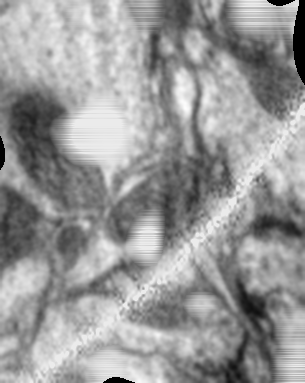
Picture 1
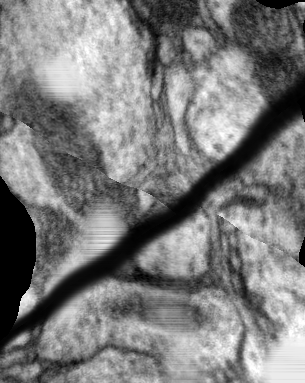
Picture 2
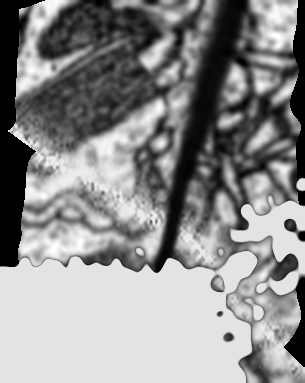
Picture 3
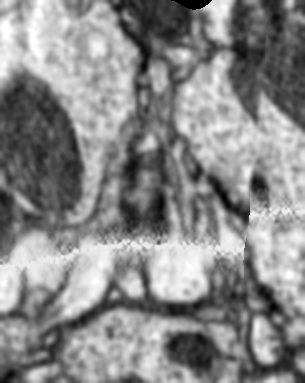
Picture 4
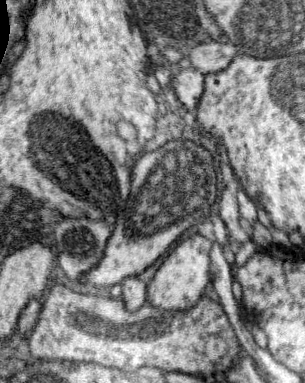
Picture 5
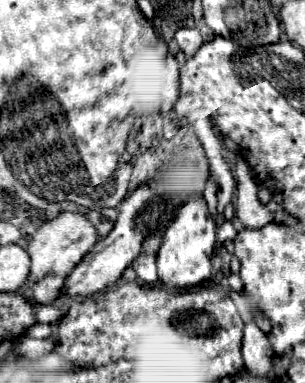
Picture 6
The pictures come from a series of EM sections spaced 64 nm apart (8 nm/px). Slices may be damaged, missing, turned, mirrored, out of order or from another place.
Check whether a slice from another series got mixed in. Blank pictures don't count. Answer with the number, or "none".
3

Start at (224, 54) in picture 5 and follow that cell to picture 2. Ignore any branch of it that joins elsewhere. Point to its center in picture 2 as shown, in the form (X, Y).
(198, 44)

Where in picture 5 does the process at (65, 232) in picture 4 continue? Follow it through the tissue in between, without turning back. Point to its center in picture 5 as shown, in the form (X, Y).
(79, 242)

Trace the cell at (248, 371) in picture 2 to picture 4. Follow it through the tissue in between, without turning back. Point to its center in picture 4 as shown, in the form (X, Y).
(267, 341)

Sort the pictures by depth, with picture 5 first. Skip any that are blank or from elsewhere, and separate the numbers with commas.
5, 1, 2, 6, 4

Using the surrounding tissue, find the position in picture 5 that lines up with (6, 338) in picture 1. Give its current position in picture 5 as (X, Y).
(6, 330)

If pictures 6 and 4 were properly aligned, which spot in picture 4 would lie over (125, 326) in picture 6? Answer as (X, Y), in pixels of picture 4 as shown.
(119, 346)

